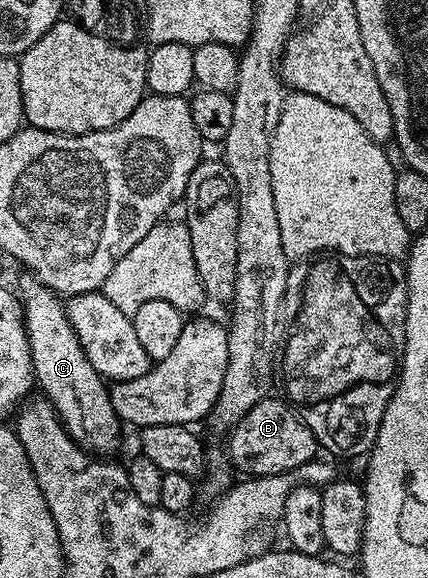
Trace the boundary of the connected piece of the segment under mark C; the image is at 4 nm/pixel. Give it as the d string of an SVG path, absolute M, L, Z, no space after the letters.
M24 277L18 286L18 294L24 305L24 328L30 341L30 353L32 354L32 373L38 387L41 387L43 398L49 399L52 408L56 410L56 416L62 421L66 433L73 439L83 451L95 453L100 457L111 456L111 451L120 447L120 427L122 420L114 413L112 404L112 392L109 384L100 378L100 375L90 365L82 345L78 341L78 333L68 320L68 308L65 300L48 287L43 287L34 277Z

